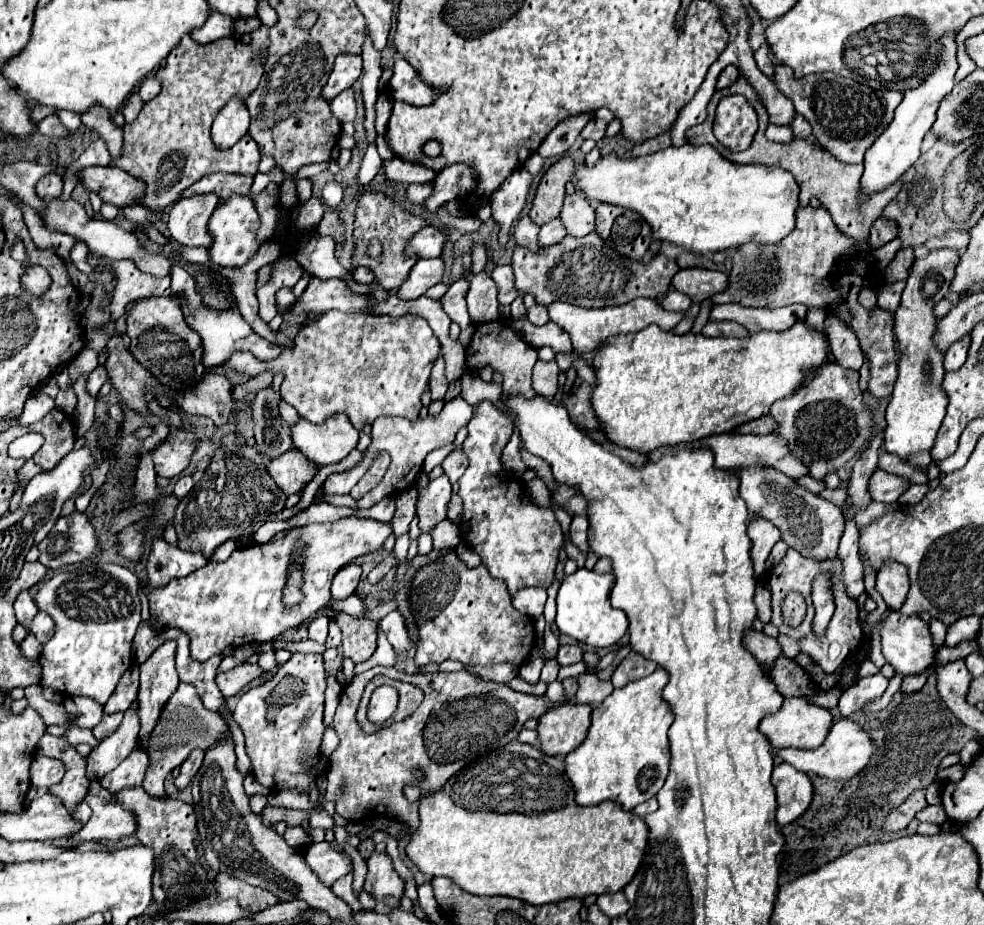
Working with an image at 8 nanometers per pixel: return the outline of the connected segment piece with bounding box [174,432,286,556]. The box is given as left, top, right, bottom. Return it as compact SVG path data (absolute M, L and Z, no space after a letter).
M228 432L222 436L220 448L212 456L210 466L176 508L174 528L178 534L178 548L210 556L228 538L240 536L252 522L282 512L284 504L286 494L276 486L276 482L272 482L260 452L246 446L238 432Z

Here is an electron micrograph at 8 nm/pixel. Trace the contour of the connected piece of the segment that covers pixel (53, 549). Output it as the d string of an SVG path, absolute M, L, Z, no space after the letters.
M72 512L56 520L54 528L38 544L38 550L38 560L46 568L58 570L68 564L78 564L98 552L96 532L86 514Z

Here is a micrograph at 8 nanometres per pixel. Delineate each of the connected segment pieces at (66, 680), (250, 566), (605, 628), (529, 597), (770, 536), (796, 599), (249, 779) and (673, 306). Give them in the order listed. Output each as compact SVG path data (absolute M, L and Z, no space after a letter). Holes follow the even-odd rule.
M88 564L76 570L60 570L42 584L34 602L54 620L54 636L42 644L40 668L42 688L54 688L68 696L86 696L102 706L112 696L122 674L132 666L132 638L140 624L140 596L138 578L116 564Z
M342 518L332 524L308 524L292 528L284 538L268 544L250 544L242 550L234 550L226 562L210 562L196 574L174 578L162 588L144 586L144 594L150 602L150 626L160 630L178 628L190 638L190 656L194 660L208 660L220 654L226 646L244 646L270 642L278 634L296 628L302 620L320 608L332 608L356 618L365 618L366 607L353 594L345 600L334 600L330 594L330 582L334 574L352 562L354 558L376 552L384 540L392 534L388 522ZM296 564L304 572L304 598L292 610L284 610L282 592L286 586L288 570Z
M580 568L574 574L566 576L556 598L558 614L556 624L560 634L566 634L578 642L584 642L594 648L610 648L614 646L628 630L628 620L620 610L610 606L610 590L614 586L614 574L596 574L594 570Z
M528 588L528 590L518 590L512 596L512 606L532 618L538 618L544 610L546 604L546 590L544 588Z
M750 518L748 520L748 536L752 540L752 560L754 560L754 572L760 578L764 572L764 562L772 550L772 546L780 540L780 530L764 520L764 518Z
M790 594L784 602L784 622L792 627L800 625L804 618L804 598L800 594Z
M248 775L245 777L243 787L246 794L248 794L249 796L254 794L264 795L264 793L270 792L269 788L266 788L259 782L257 782L257 780L252 775Z
M670 290L662 300L660 300L660 306L664 310L670 310L670 312L686 312L690 308L692 300L686 296L686 294L680 294L676 290Z

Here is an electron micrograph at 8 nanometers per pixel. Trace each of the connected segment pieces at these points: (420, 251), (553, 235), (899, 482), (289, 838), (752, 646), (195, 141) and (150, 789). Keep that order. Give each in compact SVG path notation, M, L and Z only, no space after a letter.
M428 226L424 230L420 230L412 242L406 246L406 252L412 256L420 256L420 258L436 258L442 254L444 246L448 242L448 236L436 228L436 226Z
M556 218L556 220L550 220L548 224L544 224L544 226L540 228L538 242L540 242L540 246L544 248L544 246L552 246L552 244L560 242L564 236L566 236L566 230L564 230L560 218Z
M874 470L872 478L868 480L868 492L874 502L884 502L884 504L894 504L898 496L906 490L908 480L884 470Z
M288 826L282 838L288 842L290 848L294 848L294 850L298 850L298 852L302 852L306 846L312 844L312 838L304 832L302 826Z
M750 630L746 636L748 636L748 638L744 638L746 648L754 654L754 658L762 666L772 666L772 662L776 662L776 658L782 656L782 646L778 644L776 638L764 636L758 630Z
M262 24L252 32L250 46L246 46L244 42L236 42L236 38L222 38L212 44L196 44L194 40L190 40L188 34L184 34L184 38L178 42L172 54L168 54L166 68L156 72L156 76L162 80L162 92L154 100L142 106L136 120L128 126L130 132L124 132L124 146L122 146L120 158L110 160L112 166L128 172L134 178L140 178L146 184L144 198L140 200L144 208L150 208L152 212L158 214L170 204L174 204L188 186L192 186L206 174L224 172L222 166L208 164L208 132L210 132L212 120L232 96L248 98L256 90L264 74L260 50L264 52L266 44L268 44L268 26Z
M180 682L178 690L164 706L162 716L152 732L150 750L148 750L150 766L148 766L148 772L144 778L144 790L148 794L152 794L152 798L168 798L168 794L164 790L166 774L170 770L174 770L176 766L182 766L182 762L192 754L192 750L196 750L196 748L208 750L208 746L214 746L216 742L220 742L220 738L232 740L232 732L230 732L228 724L224 722L224 718L220 714L204 708L204 704L192 684Z

